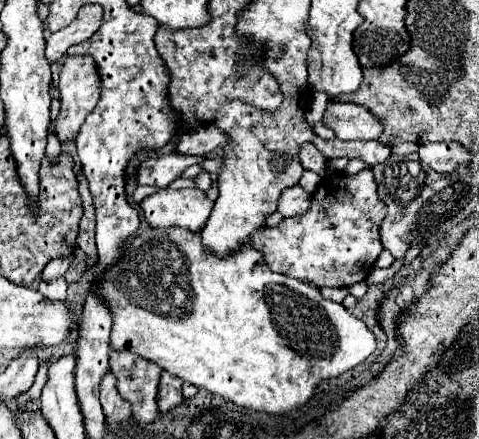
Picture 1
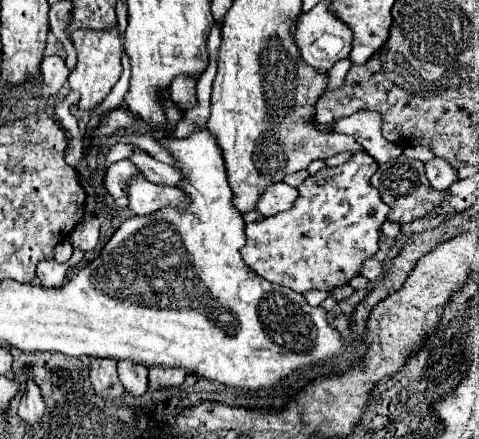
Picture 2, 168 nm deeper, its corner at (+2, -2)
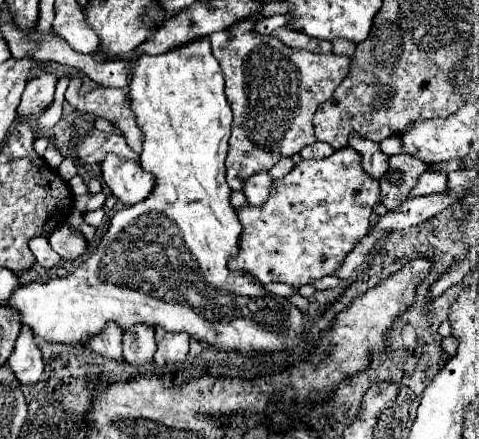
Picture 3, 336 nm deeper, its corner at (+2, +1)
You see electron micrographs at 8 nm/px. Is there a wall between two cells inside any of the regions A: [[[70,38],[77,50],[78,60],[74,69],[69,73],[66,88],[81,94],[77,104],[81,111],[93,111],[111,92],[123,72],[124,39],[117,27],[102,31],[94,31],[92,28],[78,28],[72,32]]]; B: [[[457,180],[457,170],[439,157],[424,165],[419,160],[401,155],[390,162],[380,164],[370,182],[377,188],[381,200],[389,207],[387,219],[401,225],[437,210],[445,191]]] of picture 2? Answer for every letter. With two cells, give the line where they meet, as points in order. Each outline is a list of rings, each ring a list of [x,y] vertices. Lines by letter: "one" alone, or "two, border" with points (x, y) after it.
A: one
B: two, border (424, 165), (424, 176), (428, 183), (434, 189), (444, 192)

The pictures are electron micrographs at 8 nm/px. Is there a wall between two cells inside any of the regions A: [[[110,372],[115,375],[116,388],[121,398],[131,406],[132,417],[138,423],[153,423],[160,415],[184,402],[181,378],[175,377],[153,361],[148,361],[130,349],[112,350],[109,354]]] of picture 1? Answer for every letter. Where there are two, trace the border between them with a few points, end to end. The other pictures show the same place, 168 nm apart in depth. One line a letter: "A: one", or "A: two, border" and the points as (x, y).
A: two, border (164, 371), (159, 375), (155, 399), (160, 414)

